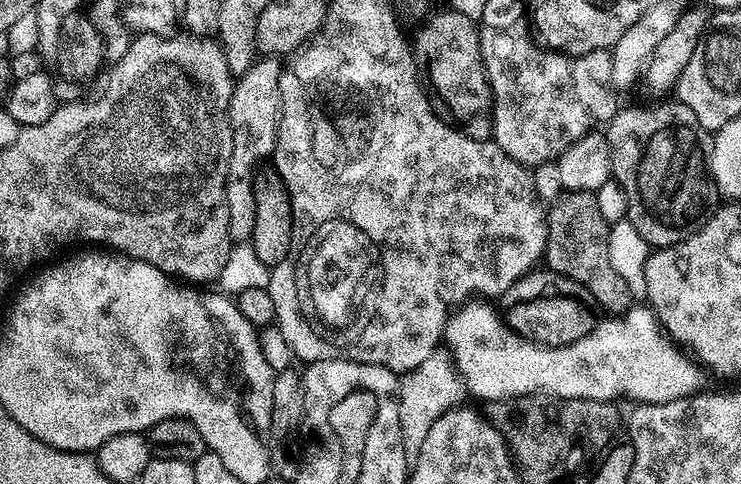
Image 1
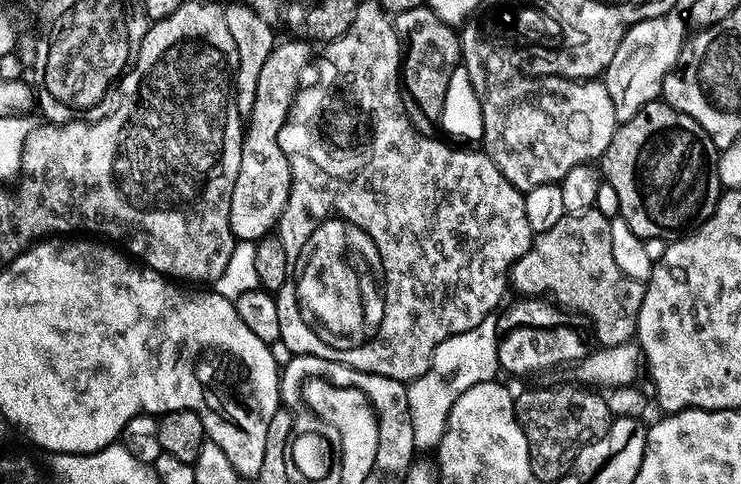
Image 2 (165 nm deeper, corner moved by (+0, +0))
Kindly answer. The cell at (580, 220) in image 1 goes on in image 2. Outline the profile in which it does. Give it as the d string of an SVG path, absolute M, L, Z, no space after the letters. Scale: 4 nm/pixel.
M596 207L565 214L550 230L533 239L530 250L512 264L510 284L524 298L547 298L552 304L592 320L591 335L600 348L629 343L636 335L645 285L622 274L610 246L612 220Z

